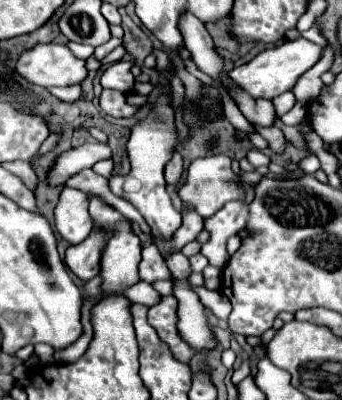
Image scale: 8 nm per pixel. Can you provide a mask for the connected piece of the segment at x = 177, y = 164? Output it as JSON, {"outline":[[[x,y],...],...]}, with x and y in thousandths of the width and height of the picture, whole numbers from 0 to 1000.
{"outline":[[[506,380],[500,400],[482,415],[482,450],[488,450],[488,460],[518,460],[529,435],[535,435],[535,395],[529,395],[523,380]]]}

